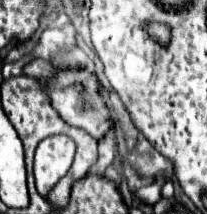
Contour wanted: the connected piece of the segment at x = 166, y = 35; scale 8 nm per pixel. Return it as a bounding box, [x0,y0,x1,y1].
[145,22,171,46]

